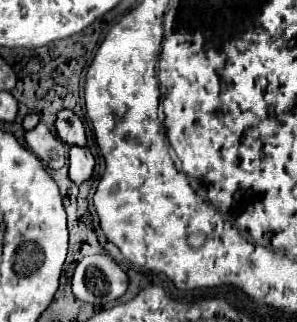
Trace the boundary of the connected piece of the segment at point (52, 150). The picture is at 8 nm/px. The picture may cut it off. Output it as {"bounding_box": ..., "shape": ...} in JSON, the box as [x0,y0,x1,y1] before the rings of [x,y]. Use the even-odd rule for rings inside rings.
{"bounding_box":[26,124,66,170],"shape":[[[38,124],[34,130],[26,132],[28,148],[52,170],[58,170],[66,162],[66,144],[52,134],[46,124]]]}

